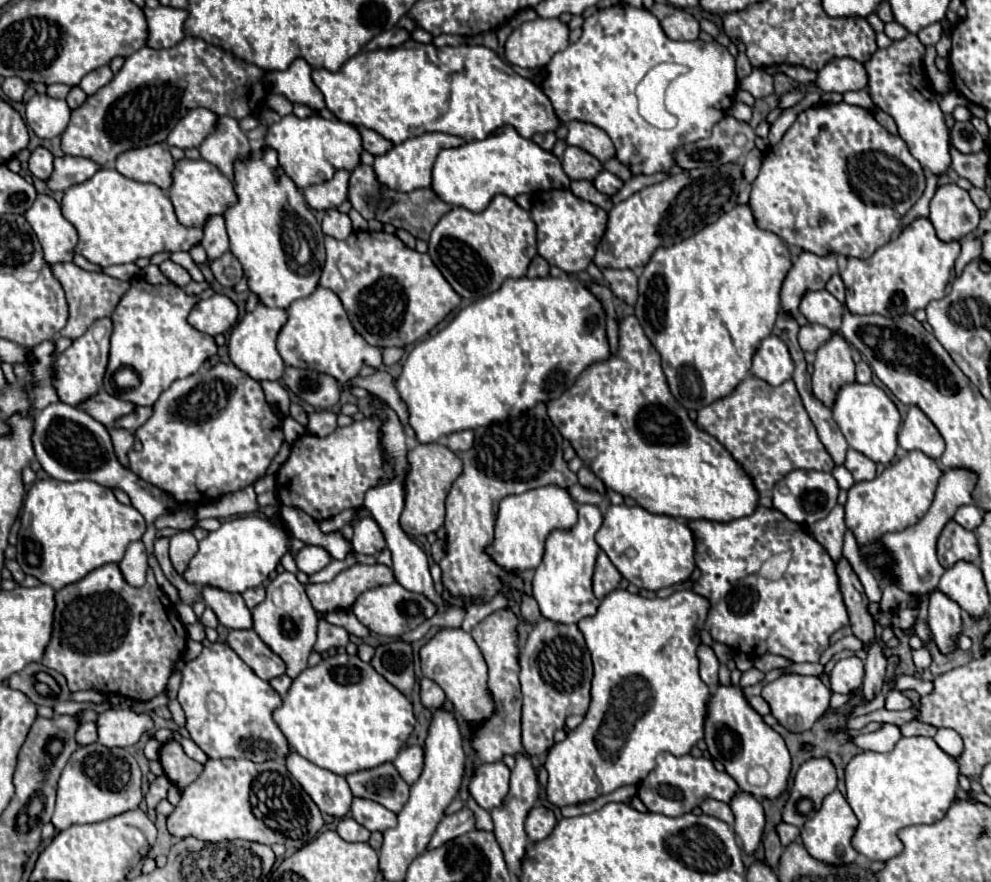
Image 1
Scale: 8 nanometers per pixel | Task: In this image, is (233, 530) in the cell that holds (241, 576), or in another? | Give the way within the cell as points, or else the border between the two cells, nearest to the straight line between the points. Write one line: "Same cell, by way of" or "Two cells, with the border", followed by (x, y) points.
Same cell, by way of (244, 551)

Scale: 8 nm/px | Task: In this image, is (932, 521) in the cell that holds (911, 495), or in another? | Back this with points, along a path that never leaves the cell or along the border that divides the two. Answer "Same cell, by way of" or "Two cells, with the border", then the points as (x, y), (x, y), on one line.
Two cells, with the border (904, 530), (916, 524), (927, 513), (927, 510), (929, 510), (933, 503), (938, 484)

